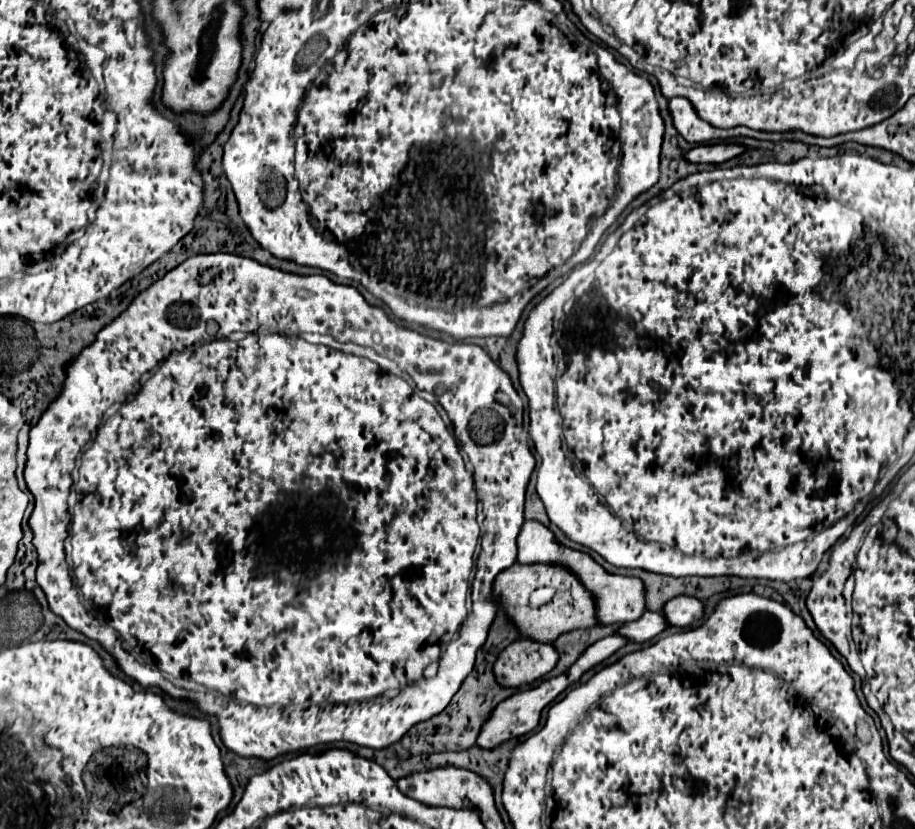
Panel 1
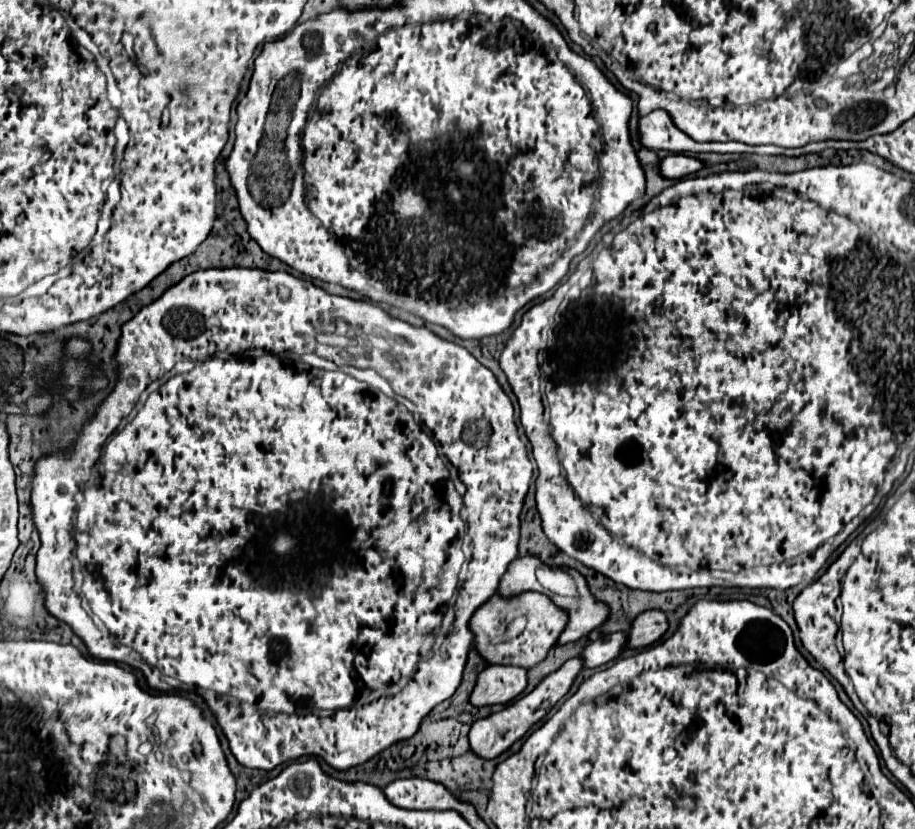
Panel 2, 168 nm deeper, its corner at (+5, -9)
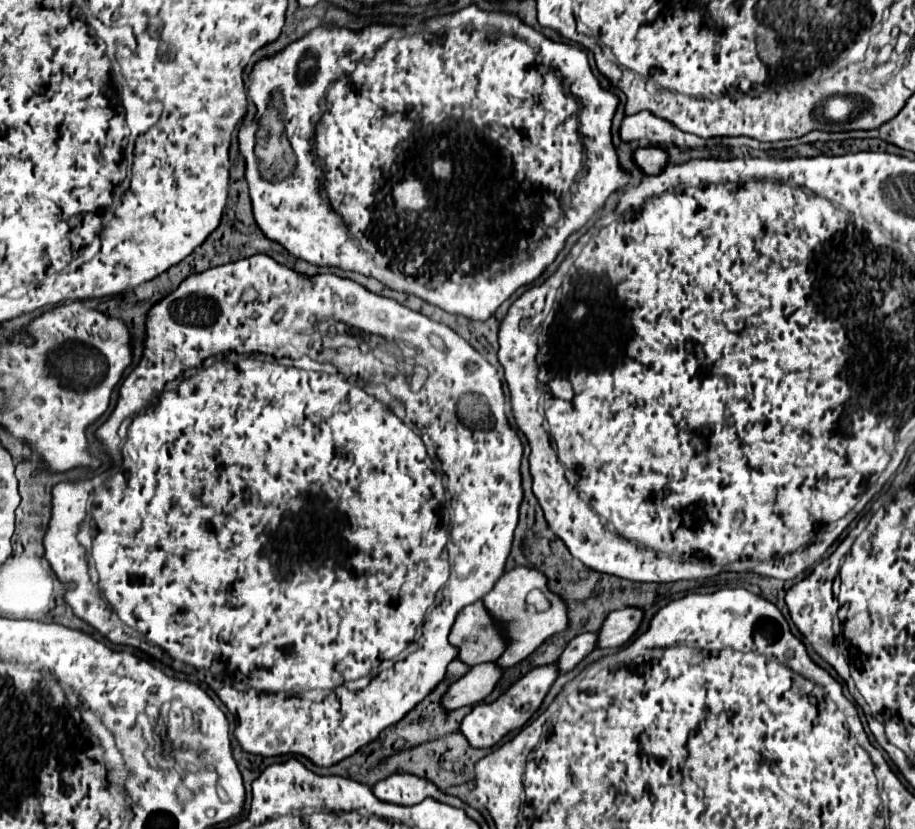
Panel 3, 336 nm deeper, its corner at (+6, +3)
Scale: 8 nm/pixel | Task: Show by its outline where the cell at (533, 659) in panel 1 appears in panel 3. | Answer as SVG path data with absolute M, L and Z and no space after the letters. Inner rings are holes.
M496 662L490 664L476 664L474 668L468 670L466 676L462 676L460 680L456 680L442 704L448 710L460 708L460 706L476 706L478 702L482 702L498 684L498 680L502 678L502 668L498 668Z

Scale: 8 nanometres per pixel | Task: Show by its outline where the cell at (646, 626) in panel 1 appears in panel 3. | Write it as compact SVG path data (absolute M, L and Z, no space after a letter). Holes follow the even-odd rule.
M596 632L576 636L576 638L566 646L566 650L562 652L562 656L560 656L560 660L558 660L560 672L564 674L564 672L572 670L572 668L574 668L578 662L582 662L596 646L598 646L598 634L596 634Z

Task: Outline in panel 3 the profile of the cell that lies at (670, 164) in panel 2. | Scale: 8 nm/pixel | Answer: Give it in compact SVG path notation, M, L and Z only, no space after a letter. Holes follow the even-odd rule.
M648 146L648 148L638 148L634 152L634 160L636 164L642 168L644 174L652 176L652 174L660 174L666 164L668 164L668 152L656 146Z

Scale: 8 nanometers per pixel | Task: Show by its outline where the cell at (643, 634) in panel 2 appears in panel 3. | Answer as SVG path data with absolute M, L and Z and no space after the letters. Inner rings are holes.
M622 608L610 612L606 618L600 638L598 638L598 648L620 648L624 646L640 628L644 618L644 612L640 608Z

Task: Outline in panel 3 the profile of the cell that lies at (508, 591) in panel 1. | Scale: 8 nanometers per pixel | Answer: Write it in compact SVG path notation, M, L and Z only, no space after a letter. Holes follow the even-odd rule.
M482 602L468 604L458 612L450 632L450 642L460 648L458 658L468 666L482 662L496 662L506 650L508 638L502 634L500 622L486 612Z

